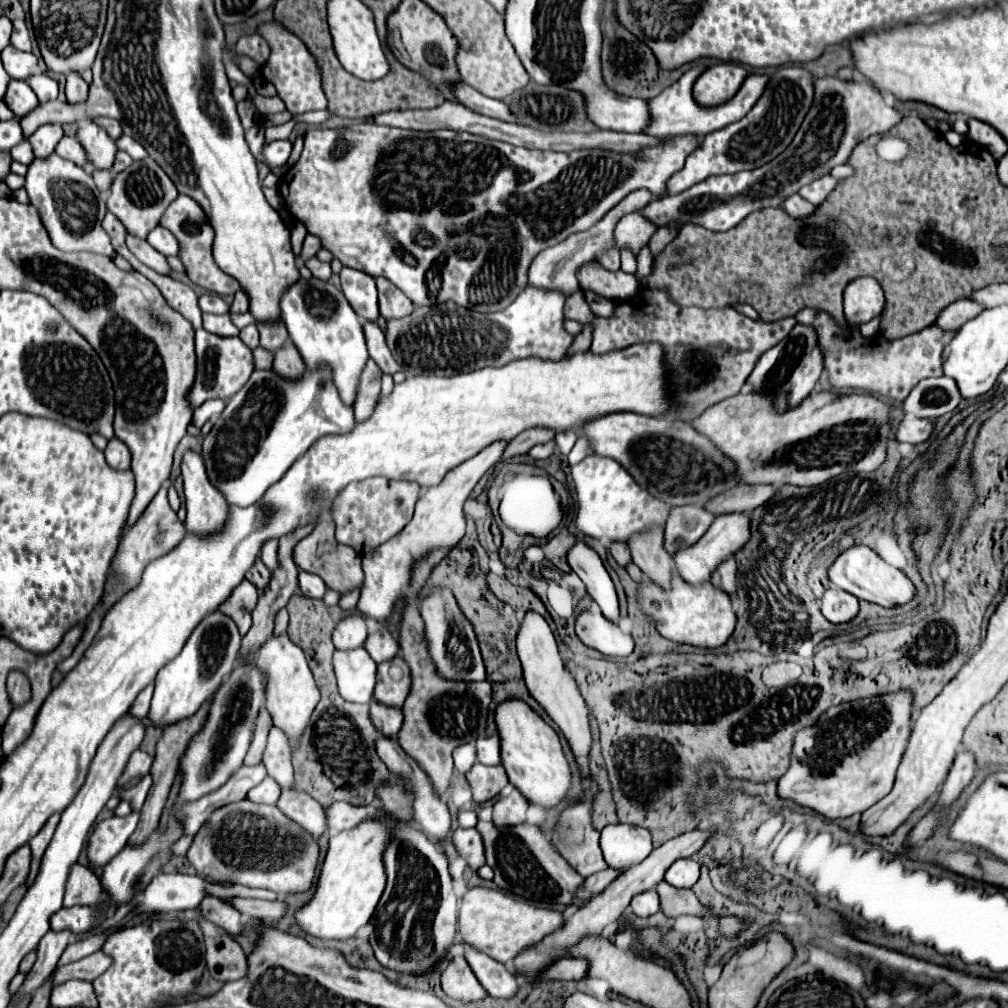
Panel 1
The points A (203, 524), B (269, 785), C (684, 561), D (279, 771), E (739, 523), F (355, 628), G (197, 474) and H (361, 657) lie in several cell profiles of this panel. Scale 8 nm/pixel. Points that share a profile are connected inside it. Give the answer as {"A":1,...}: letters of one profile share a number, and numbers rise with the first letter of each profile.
{"A":1,"B":2,"C":3,"D":4,"E":3,"F":5,"G":1,"H":6}

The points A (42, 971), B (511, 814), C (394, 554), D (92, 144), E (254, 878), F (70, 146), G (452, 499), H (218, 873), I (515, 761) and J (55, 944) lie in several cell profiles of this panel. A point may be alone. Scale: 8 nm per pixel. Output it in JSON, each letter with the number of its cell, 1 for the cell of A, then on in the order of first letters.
{"A":1,"B":2,"C":3,"D":4,"E":5,"F":6,"G":3,"H":5,"I":7,"J":1}

